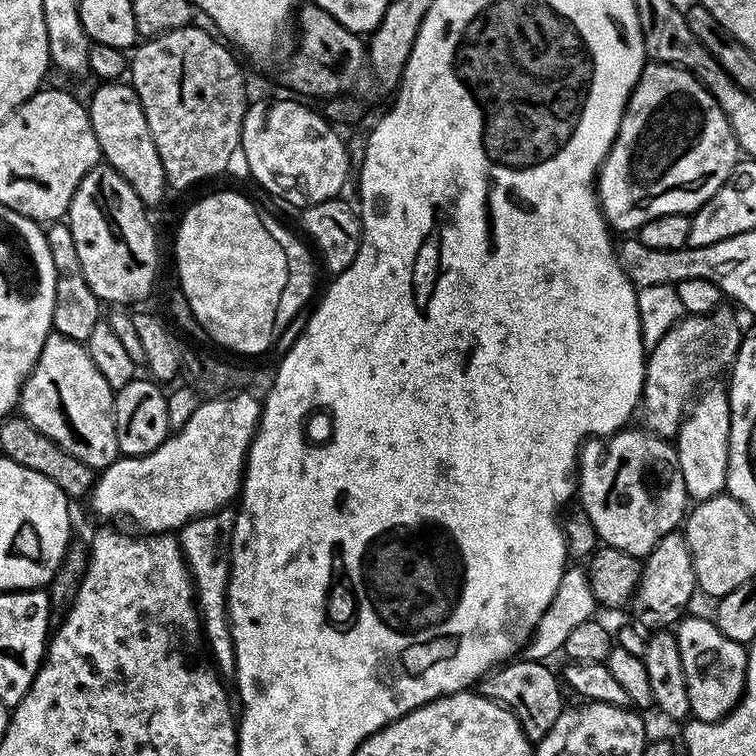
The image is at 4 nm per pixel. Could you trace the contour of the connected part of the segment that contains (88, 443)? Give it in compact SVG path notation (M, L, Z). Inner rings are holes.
M53 335L42 346L42 354L32 373L20 388L21 409L28 408L26 418L46 438L58 442L66 454L74 454L86 466L103 470L120 456L118 434L114 422L114 390L98 374L98 366L90 358L87 347L75 340Z

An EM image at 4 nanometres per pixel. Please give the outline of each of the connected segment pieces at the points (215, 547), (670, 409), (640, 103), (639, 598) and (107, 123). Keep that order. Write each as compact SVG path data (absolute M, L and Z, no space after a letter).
M231 507L222 508L210 515L198 516L183 528L179 529L178 539L180 548L184 552L184 558L188 563L189 571L192 574L194 592L197 597L197 609L202 625L202 632L206 634L212 656L216 662L215 667L223 677L231 677L236 671L236 659L234 658L232 632L229 630L228 624L228 580L229 566L231 561L228 555L232 549L232 536L234 530L234 522L236 521L236 511Z
M717 310L707 316L685 315L664 335L662 342L658 342L658 346L647 353L642 397L643 427L647 431L665 438L675 437L684 421L690 397L705 382L719 377L716 376L720 372L719 366L712 364L712 340L716 340L720 348L735 350L740 347L742 328L736 325L730 313L724 311Z
M655 62L645 63L640 77L628 99L628 105L624 108L624 113L620 119L620 129L610 146L610 150L604 159L604 165L600 167L596 190L600 197L600 210L604 213L604 219L608 221L609 229L620 234L632 234L642 227L646 222L662 218L666 214L695 214L703 204L710 199L715 192L726 182L728 175L732 173L732 167L738 162L738 149L736 139L732 133L730 122L722 114L718 102L707 92L698 81L685 70L678 68L674 64L657 64Z
M683 531L666 534L643 557L642 563L644 569L630 601L630 608L636 611L635 623L644 630L667 629L681 619L682 612L679 612L679 608L686 607L691 602L692 595L697 595L698 592L694 566Z
M104 82L99 86L101 88L93 94L92 101L87 101L86 107L103 163L117 172L146 206L162 203L164 191L169 191L170 185L138 94L128 82Z

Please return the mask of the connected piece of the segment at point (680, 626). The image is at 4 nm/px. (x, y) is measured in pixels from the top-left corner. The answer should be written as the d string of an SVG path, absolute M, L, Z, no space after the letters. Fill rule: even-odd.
M685 615L675 625L678 650L682 654L682 670L686 674L686 690L690 694L691 715L701 722L721 720L736 707L744 695L748 673L748 650L745 645L723 636L711 619Z

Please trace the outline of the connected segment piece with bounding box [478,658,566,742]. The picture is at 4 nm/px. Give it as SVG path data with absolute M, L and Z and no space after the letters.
M513 659L511 662L501 663L492 669L486 676L481 676L478 681L480 695L498 702L502 707L508 708L516 715L522 730L528 735L529 740L535 742L542 739L558 722L558 714L563 712L566 701L560 697L561 681L548 669L547 663L539 660Z

